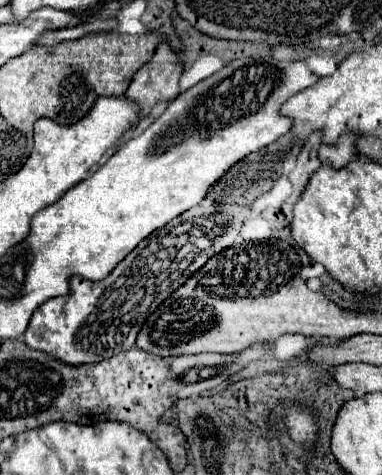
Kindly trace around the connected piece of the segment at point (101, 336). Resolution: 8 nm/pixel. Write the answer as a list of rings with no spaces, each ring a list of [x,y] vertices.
[[[202,201],[140,241],[106,279],[86,281],[82,277],[72,277],[68,295],[48,299],[36,309],[24,333],[24,343],[70,365],[102,361],[114,353],[132,349],[148,315],[154,313],[170,293],[184,285],[184,281],[198,271],[204,261],[240,241],[238,233],[250,209],[250,205],[236,207]]]

